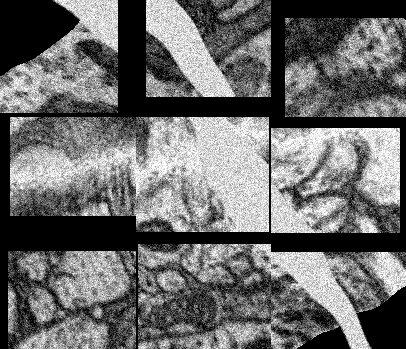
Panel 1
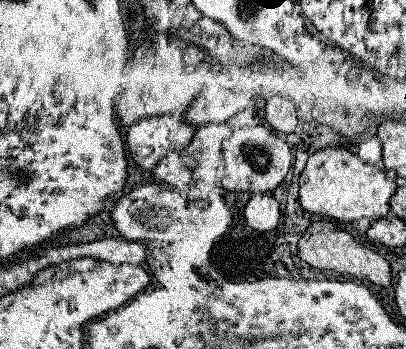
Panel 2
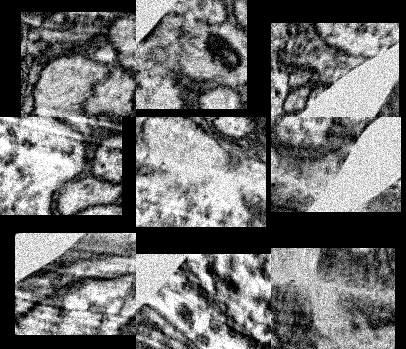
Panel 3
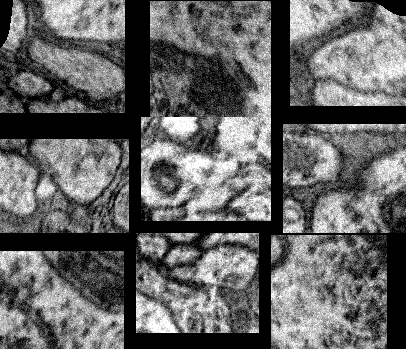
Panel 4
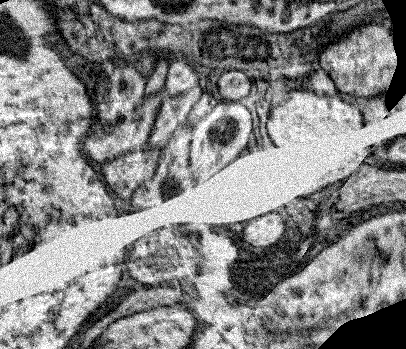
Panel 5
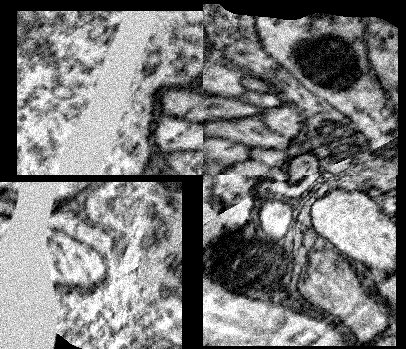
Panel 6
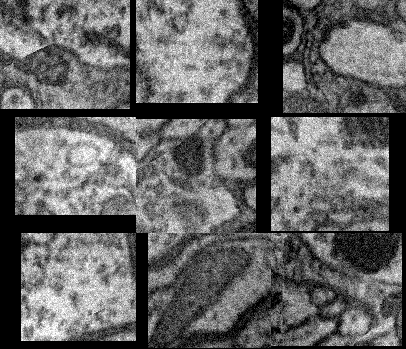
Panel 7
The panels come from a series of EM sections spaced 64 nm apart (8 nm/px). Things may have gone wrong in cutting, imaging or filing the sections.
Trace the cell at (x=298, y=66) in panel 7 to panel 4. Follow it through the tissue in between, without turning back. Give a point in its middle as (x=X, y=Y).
(x=179, y=119)

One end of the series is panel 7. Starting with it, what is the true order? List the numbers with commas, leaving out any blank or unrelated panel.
7, 6, 5, 2, 4, 3, 1

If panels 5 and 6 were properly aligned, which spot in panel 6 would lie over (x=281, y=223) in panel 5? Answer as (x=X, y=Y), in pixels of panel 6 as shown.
(x=283, y=227)

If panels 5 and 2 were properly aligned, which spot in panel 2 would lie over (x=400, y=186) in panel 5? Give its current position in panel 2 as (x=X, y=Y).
(x=370, y=262)

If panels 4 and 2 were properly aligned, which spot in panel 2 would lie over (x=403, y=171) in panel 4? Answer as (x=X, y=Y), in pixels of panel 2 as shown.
(x=34, y=212)

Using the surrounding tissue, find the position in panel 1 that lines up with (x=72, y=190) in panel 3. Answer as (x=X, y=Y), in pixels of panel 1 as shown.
(x=344, y=170)

